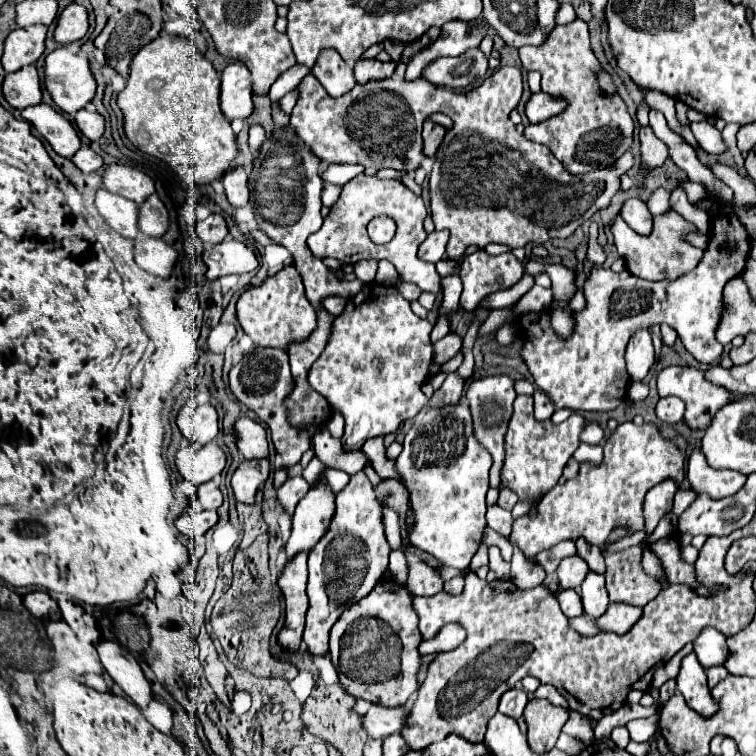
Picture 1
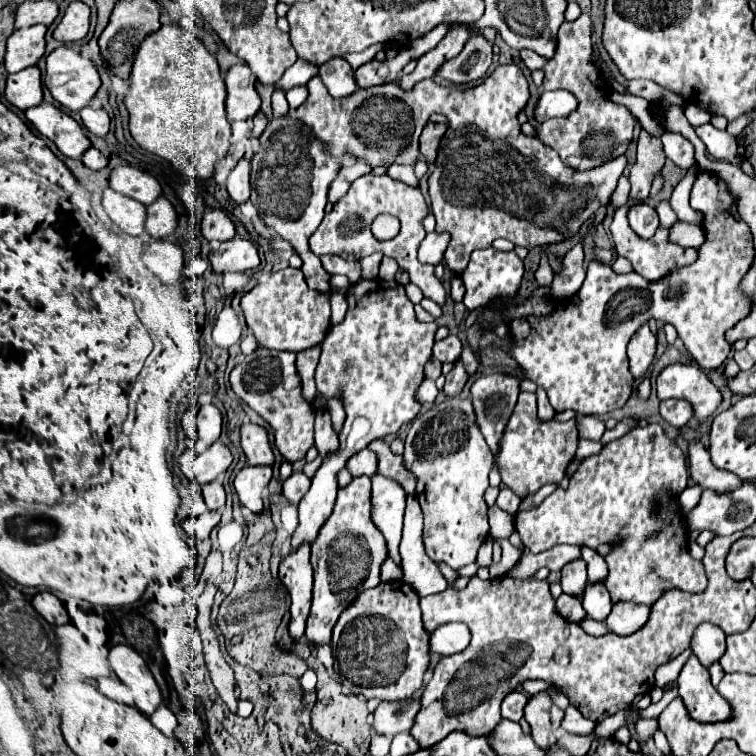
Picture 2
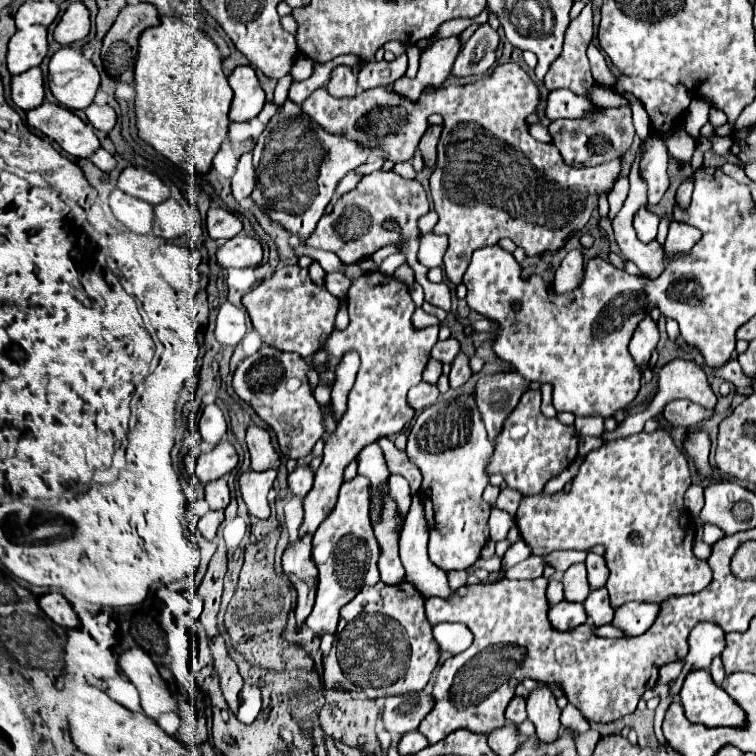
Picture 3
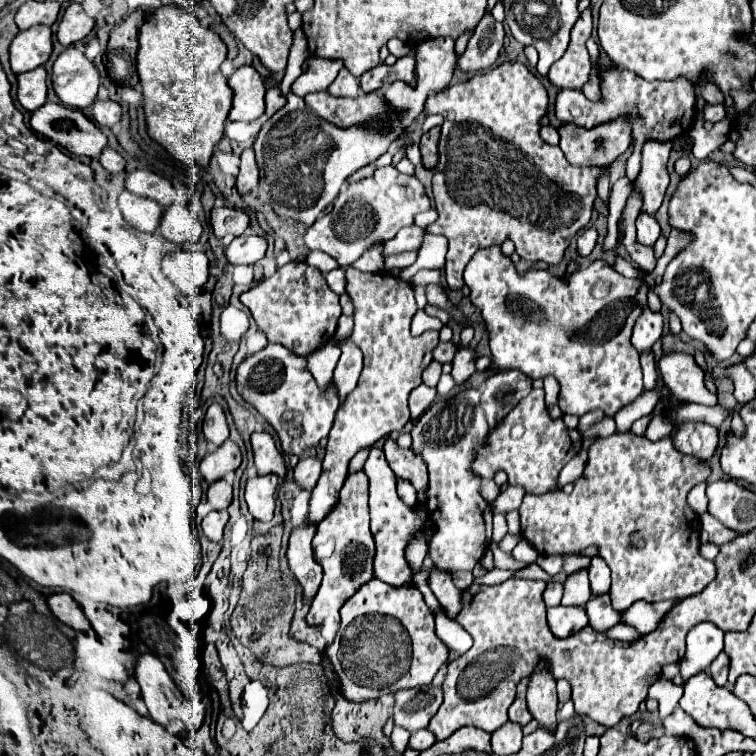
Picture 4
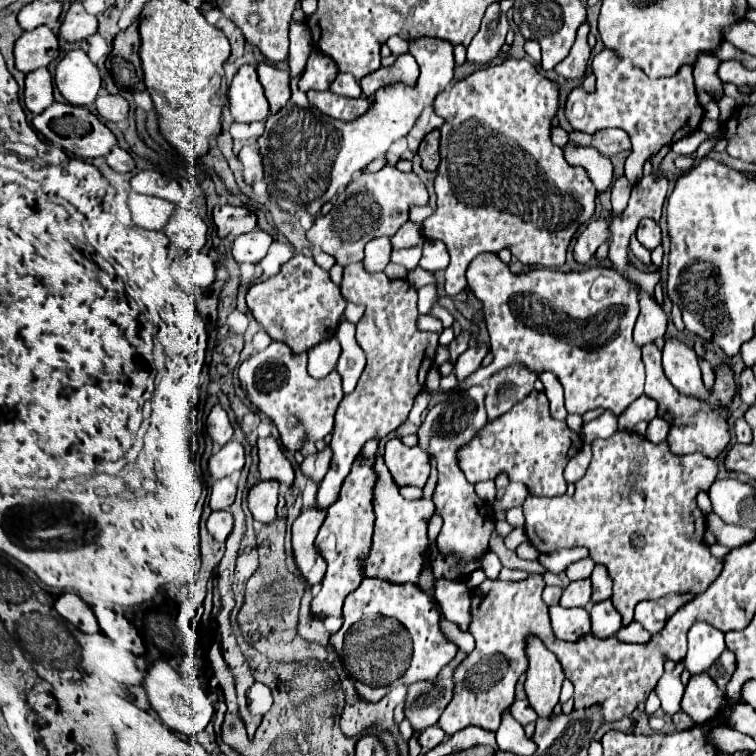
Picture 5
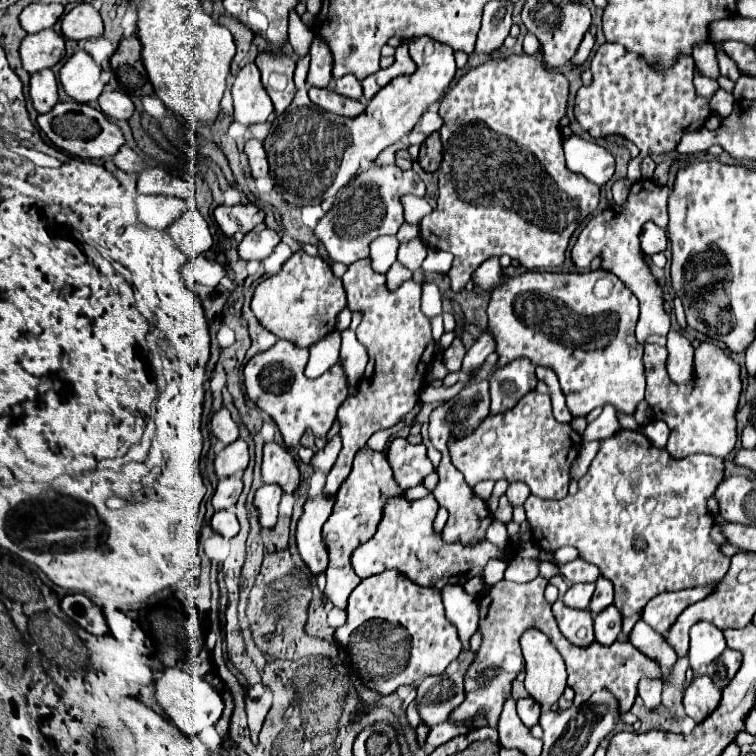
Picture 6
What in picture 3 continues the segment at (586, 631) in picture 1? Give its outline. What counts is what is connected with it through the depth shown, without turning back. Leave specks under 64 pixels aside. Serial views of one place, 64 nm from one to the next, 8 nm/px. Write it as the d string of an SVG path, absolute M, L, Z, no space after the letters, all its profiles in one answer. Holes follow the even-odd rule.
M604 624L604 626L598 626L598 628L592 626L592 632L594 632L596 636L607 638L620 638L625 636L622 630L612 626L612 624Z

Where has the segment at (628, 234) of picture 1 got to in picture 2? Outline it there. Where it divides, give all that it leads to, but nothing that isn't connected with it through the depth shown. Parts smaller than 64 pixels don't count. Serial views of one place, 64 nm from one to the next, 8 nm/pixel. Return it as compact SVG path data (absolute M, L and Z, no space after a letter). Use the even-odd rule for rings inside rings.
M626 206L618 208L616 214L614 214L614 220L610 224L610 232L612 232L612 238L614 238L614 246L616 246L616 252L618 256L624 256L632 262L632 268L634 272L638 272L640 276L648 278L648 280L658 280L666 274L670 274L672 270L678 270L678 268L684 268L684 266L690 266L696 256L698 256L698 250L696 248L682 248L674 242L668 240L670 236L670 228L664 228L664 226L658 226L656 234L648 240L640 238L636 232L632 232L632 228L628 226L628 220L626 220Z

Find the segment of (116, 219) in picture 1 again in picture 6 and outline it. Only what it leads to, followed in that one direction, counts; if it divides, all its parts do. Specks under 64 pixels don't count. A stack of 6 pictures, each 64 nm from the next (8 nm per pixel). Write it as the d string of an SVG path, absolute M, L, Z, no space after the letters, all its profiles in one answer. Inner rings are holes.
M142 194L136 196L138 220L148 228L164 230L180 216L184 208L186 208L184 200L176 200L168 196L142 196Z

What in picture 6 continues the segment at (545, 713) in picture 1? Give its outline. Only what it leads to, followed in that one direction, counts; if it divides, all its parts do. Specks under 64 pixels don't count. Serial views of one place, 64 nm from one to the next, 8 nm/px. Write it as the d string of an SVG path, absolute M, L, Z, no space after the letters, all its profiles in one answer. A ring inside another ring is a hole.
M526 630L520 644L526 658L526 690L542 710L548 710L566 688L564 660L540 630Z

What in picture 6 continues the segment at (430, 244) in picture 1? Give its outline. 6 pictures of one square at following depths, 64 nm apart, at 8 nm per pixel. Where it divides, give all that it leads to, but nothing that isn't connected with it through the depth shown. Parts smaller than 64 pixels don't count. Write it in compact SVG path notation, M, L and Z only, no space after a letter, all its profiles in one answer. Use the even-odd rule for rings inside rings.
M428 250L428 256L422 262L422 270L424 272L440 272L446 274L448 268L452 266L452 254L444 252L444 250Z

